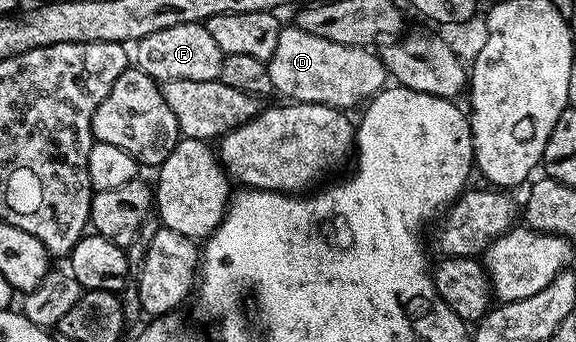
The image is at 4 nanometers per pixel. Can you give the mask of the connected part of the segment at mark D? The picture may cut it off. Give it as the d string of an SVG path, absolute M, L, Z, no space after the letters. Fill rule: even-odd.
M295 26L281 27L278 46L268 59L268 73L273 93L284 95L288 102L322 103L328 107L351 110L355 104L363 105L378 92L384 91L390 77L386 66L375 51L367 47L343 45L329 39L318 38Z

